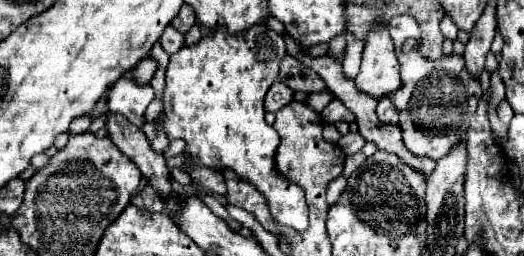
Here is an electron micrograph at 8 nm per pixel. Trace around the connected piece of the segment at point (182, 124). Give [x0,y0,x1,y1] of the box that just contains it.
[162,25,308,231]

